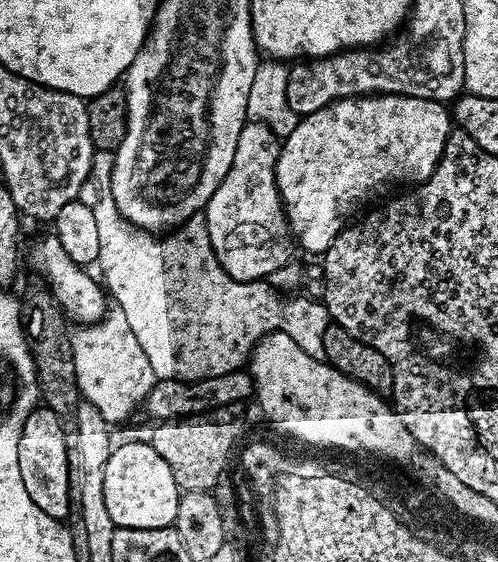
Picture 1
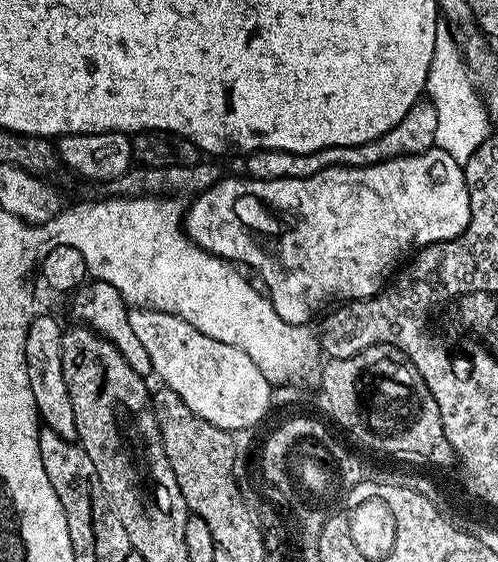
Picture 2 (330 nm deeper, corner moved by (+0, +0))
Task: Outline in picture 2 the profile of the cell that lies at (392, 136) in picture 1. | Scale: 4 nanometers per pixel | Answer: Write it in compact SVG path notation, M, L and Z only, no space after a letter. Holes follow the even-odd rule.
M438 147L430 148L416 155L390 157L388 160L378 161L374 165L354 166L353 168L346 165L334 165L332 168L323 169L312 177L255 180L247 174L240 174L240 176L225 175L214 187L207 188L205 192L199 193L193 200L196 201L187 205L182 225L192 243L209 252L211 256L221 256L223 260L237 266L243 266L245 269L253 268L264 279L265 285L263 284L263 287L266 289L268 299L272 301L274 310L278 310L278 318L282 318L291 324L302 325L307 325L308 319L319 308L325 307L324 309L327 309L329 307L328 299L336 300L332 302L347 302L350 300L368 300L372 296L377 296L389 283L393 273L397 271L396 263L403 256L409 255L408 257L411 257L413 253L425 248L428 244L437 244L443 240L458 238L467 230L468 223L472 221L472 207L468 197L464 169L458 161L450 158L450 154L446 154L446 150Z

